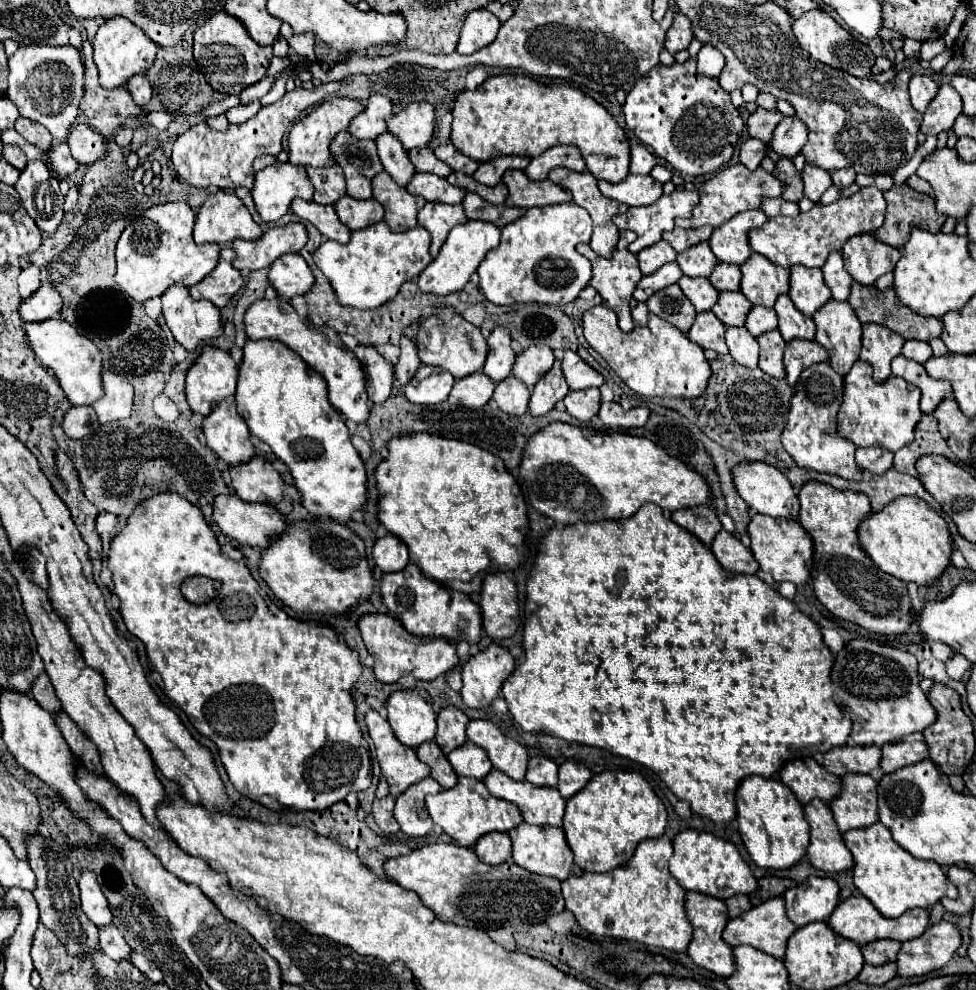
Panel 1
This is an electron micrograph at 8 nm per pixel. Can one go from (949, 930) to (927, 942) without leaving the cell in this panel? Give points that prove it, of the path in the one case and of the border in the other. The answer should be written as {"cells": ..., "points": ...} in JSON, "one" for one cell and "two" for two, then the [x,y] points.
{"cells":"one","points":[[929,934]]}

